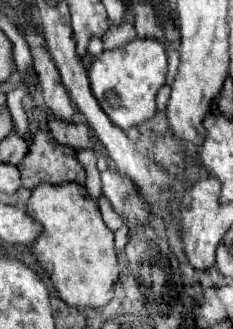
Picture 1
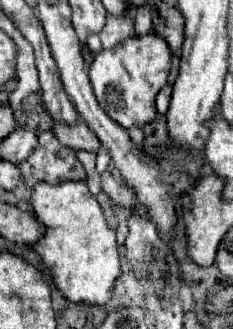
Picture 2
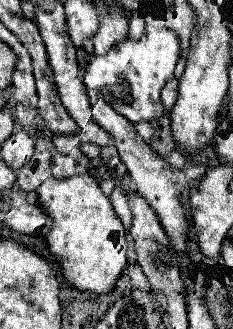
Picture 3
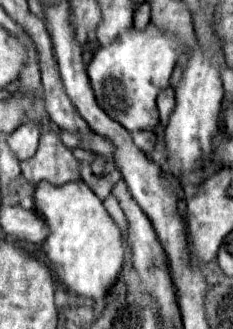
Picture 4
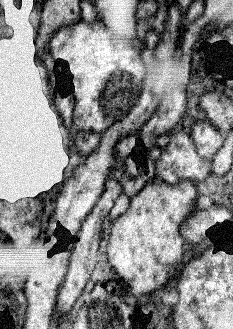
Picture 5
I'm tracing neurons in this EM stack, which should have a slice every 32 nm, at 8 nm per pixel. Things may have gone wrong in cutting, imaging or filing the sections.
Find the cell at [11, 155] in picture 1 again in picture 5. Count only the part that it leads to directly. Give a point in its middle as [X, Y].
[207, 140]

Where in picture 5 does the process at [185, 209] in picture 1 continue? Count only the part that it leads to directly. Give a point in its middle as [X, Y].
[15, 212]

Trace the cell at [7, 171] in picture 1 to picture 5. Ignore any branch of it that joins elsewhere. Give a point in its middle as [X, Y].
[221, 162]

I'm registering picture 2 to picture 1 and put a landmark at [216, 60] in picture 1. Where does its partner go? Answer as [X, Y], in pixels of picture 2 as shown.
[216, 60]

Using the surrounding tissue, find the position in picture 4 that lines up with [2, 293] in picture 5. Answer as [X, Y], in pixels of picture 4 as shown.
[230, 293]

